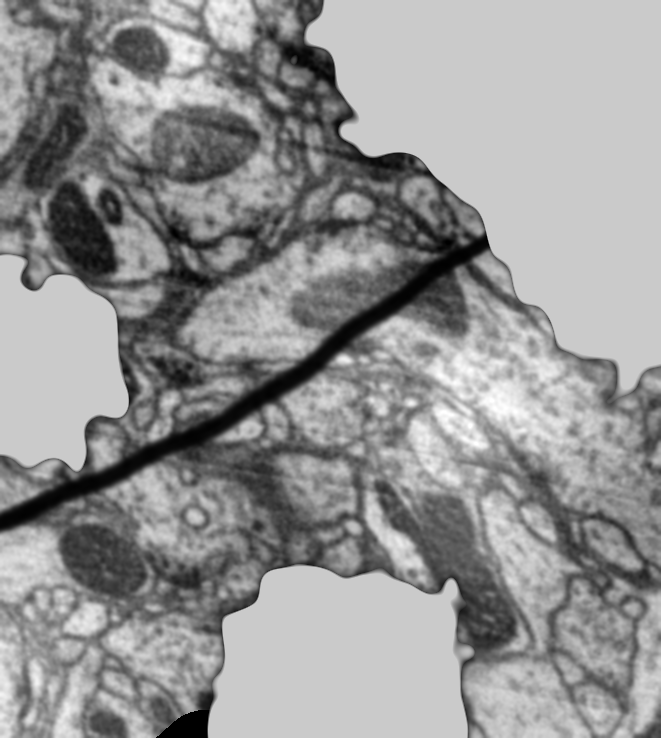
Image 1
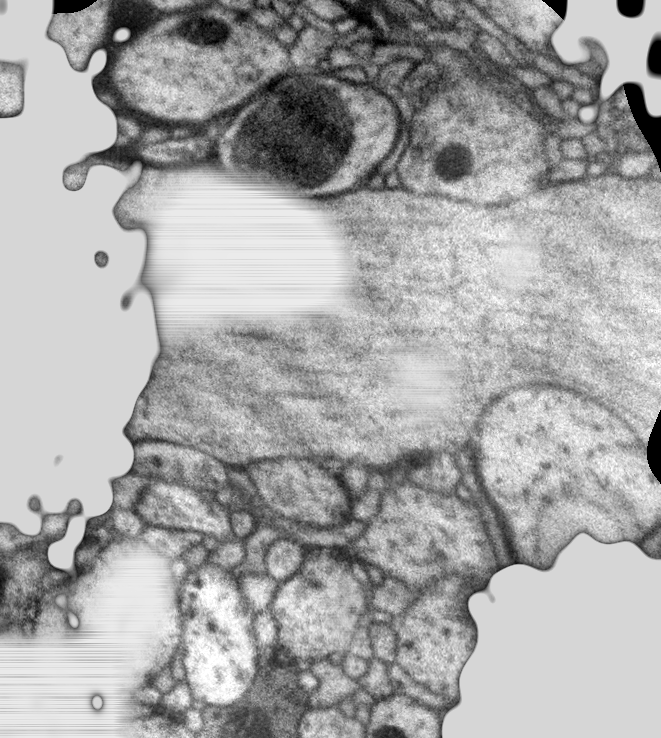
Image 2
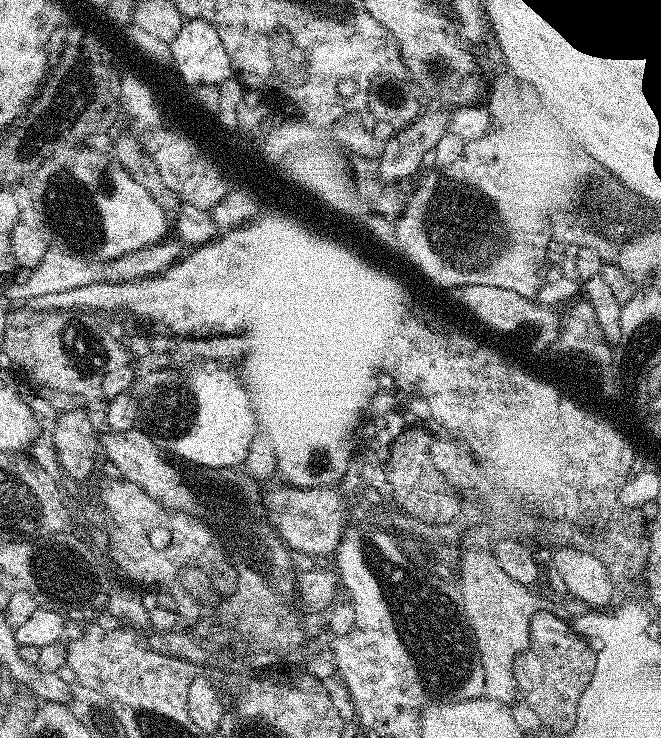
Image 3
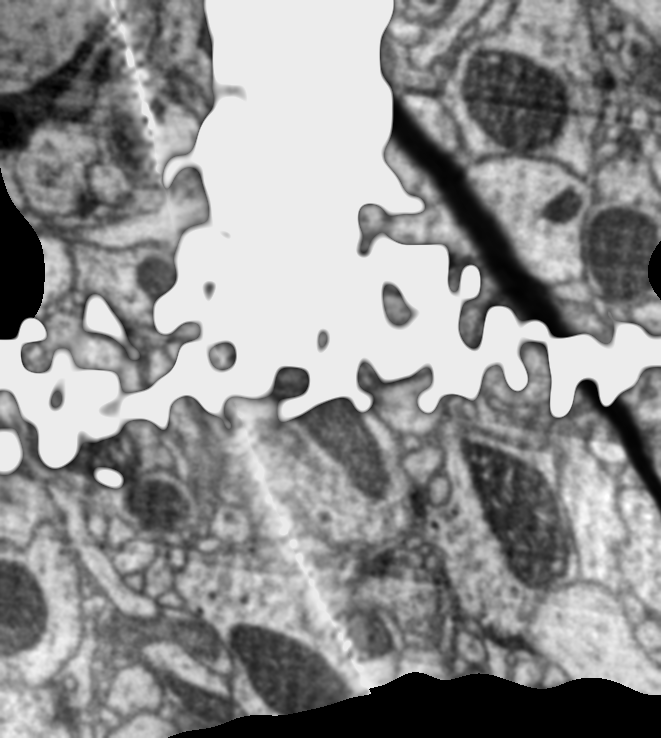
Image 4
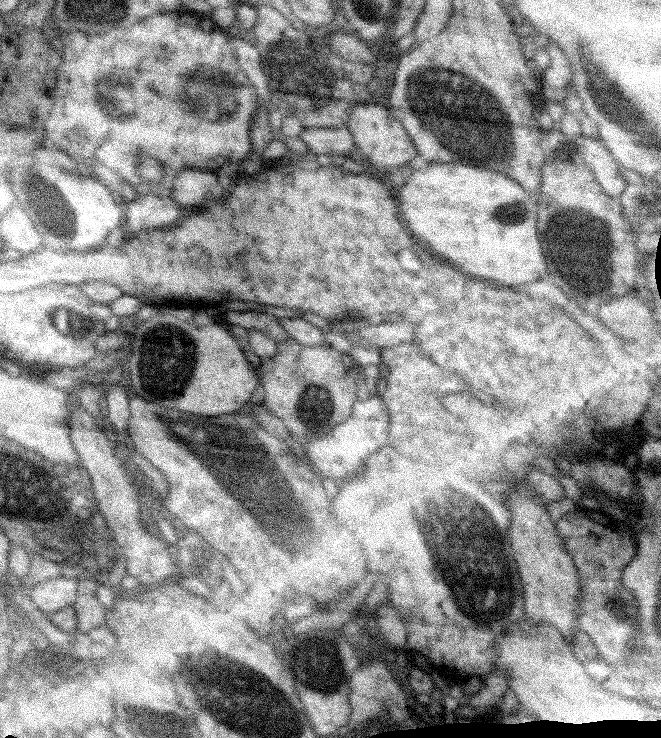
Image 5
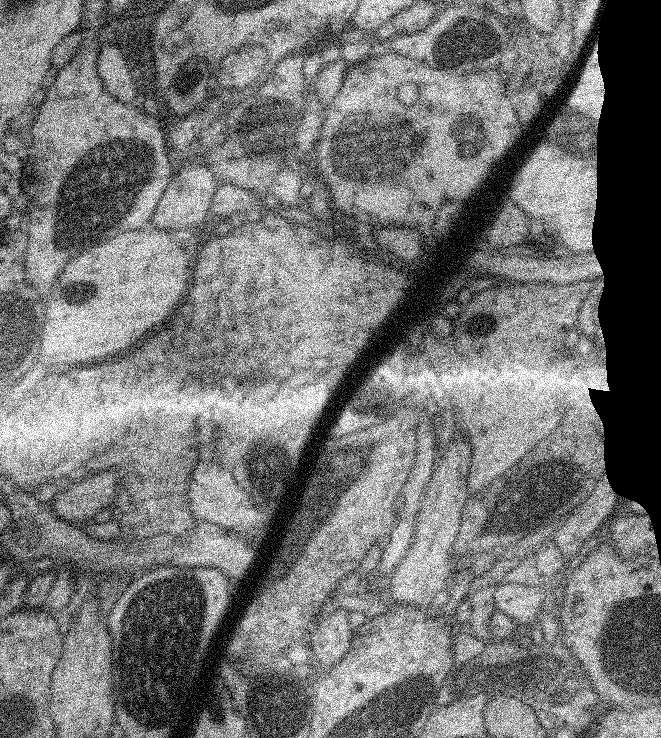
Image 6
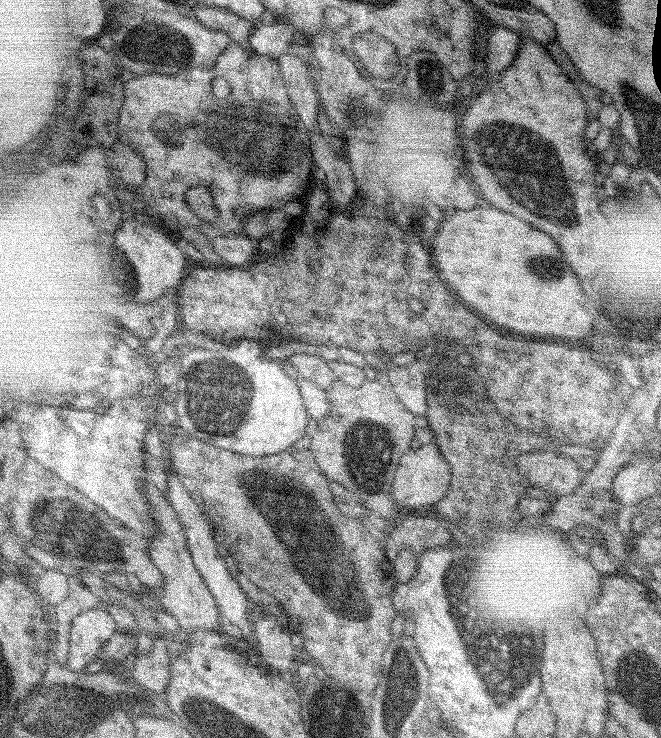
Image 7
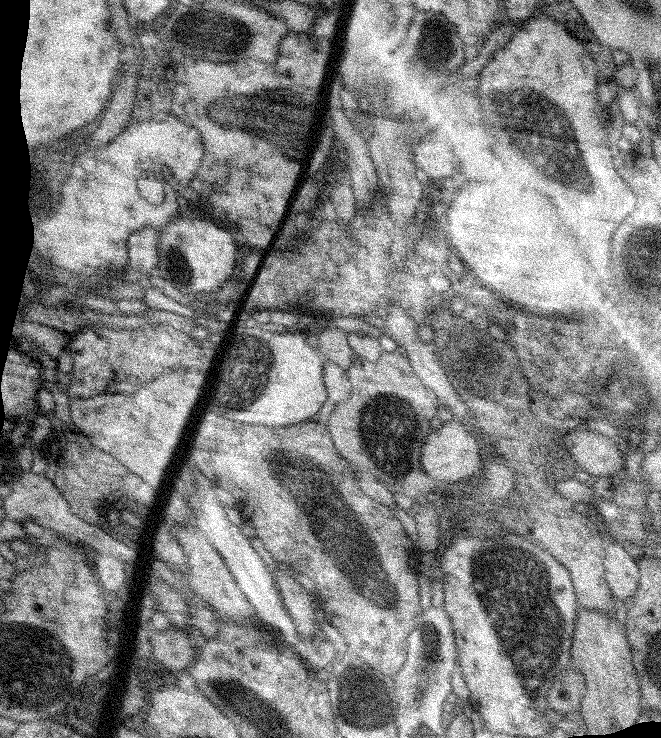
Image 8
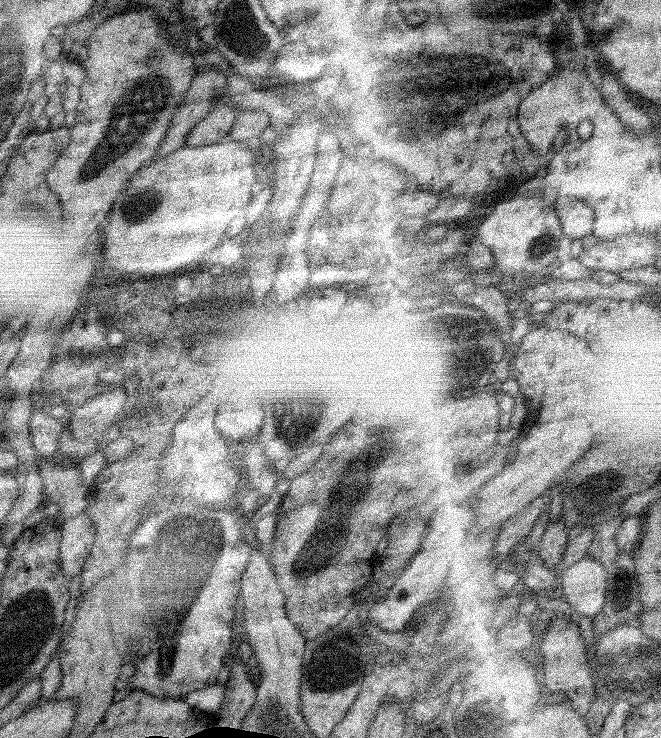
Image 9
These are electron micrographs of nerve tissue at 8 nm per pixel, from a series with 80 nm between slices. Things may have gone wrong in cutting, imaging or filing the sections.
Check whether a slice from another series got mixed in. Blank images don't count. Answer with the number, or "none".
2

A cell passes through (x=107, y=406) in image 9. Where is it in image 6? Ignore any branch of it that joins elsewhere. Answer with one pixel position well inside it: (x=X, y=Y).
(x=81, y=502)

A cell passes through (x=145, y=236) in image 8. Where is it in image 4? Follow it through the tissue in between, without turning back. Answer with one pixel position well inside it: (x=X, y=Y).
(x=108, y=182)

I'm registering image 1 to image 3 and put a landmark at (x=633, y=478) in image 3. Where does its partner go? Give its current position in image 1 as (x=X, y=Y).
(x=649, y=448)

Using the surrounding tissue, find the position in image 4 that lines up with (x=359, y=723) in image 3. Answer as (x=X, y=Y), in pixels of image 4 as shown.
(x=459, y=606)

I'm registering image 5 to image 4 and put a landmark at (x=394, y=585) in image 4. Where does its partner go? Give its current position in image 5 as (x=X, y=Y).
(x=341, y=621)

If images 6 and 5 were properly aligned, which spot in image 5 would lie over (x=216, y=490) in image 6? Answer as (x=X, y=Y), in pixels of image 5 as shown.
(x=373, y=423)

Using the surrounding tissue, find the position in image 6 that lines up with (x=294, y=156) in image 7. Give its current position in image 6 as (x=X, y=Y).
(x=338, y=166)

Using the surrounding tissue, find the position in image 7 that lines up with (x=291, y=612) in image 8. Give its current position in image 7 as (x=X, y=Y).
(x=267, y=634)

